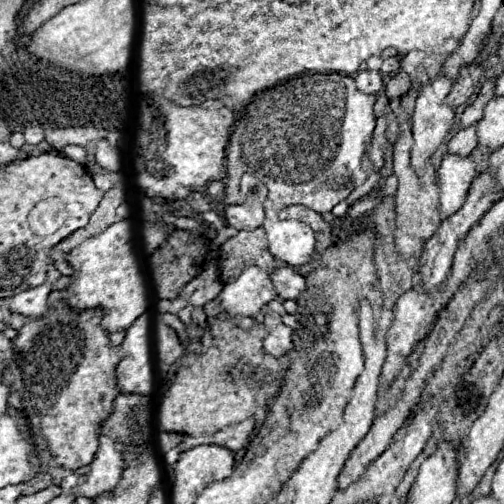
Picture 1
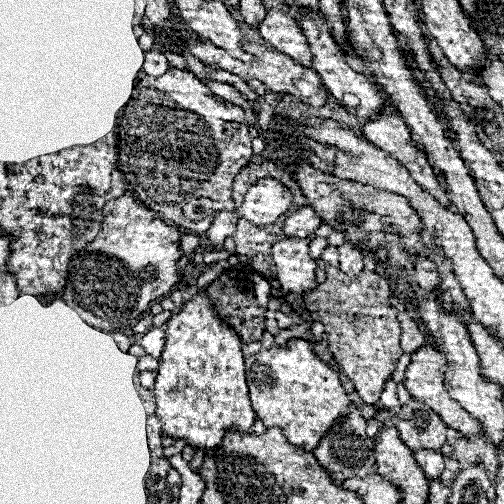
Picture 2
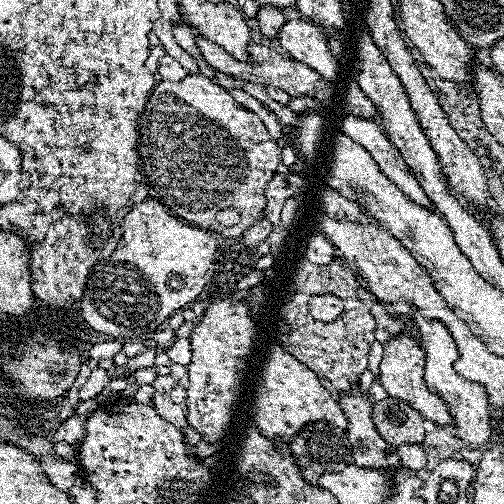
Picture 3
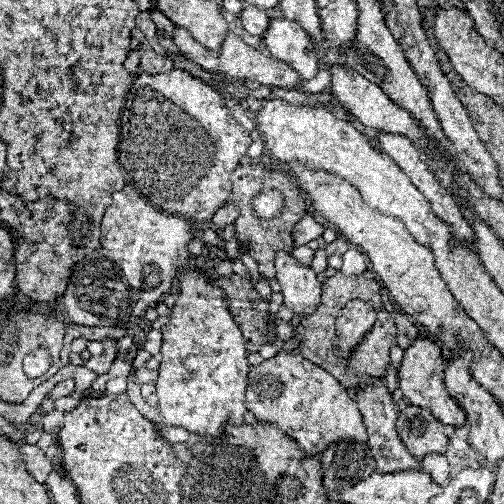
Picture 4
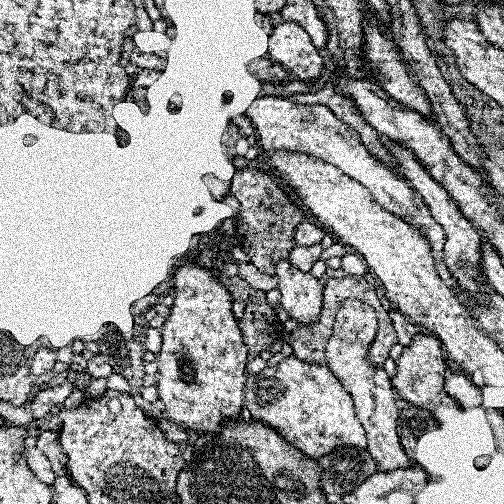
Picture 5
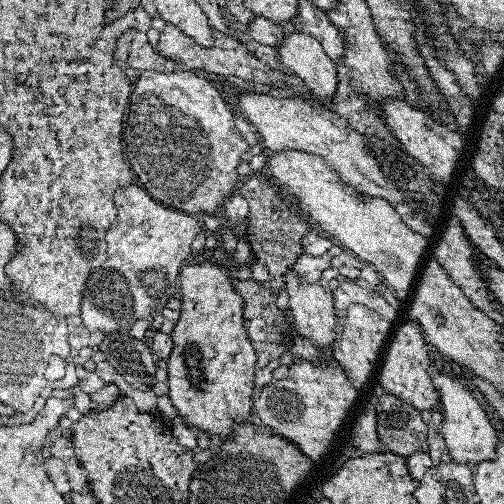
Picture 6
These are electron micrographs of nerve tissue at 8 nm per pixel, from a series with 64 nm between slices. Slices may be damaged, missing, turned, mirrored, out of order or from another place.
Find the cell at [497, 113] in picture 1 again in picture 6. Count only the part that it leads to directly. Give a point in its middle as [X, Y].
[278, 2]

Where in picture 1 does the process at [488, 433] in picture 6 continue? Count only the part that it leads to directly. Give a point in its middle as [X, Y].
[328, 357]

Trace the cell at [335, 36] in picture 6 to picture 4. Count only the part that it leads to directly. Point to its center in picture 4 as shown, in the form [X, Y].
[297, 4]

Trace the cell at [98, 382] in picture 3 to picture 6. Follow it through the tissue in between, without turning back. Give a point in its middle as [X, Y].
[17, 488]

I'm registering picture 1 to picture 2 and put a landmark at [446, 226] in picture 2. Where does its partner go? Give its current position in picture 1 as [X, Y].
[355, 415]

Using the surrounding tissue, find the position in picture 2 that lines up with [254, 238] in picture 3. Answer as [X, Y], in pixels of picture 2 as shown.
[221, 227]

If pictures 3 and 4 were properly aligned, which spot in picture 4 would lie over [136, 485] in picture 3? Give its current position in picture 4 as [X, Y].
[104, 475]

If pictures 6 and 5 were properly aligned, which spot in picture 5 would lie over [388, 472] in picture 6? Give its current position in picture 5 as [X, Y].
[409, 485]

